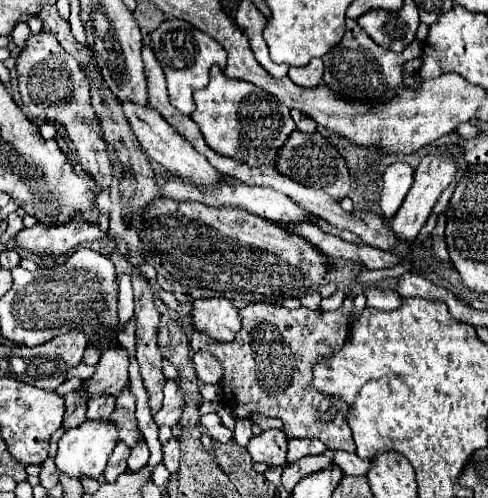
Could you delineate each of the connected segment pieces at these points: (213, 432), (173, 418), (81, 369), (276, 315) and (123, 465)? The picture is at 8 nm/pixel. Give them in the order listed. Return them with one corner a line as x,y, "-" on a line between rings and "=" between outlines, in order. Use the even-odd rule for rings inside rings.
215,412
201,416
201,426
207,428
207,434
217,442
229,442
233,438
233,432
223,426
221,418
=
167,380
165,384
165,398
163,398
163,408
153,416
157,426
173,426
179,422
185,406
185,390
177,380
=
83,362
79,363
77,366
71,368
65,376
65,382
73,377
80,377
81,379
87,379
91,377
95,372
95,367
87,365
=
347,296
343,300
343,306
335,311
309,310
305,306
297,310
289,310
283,306
275,304
249,304
241,308
241,318
243,326
237,332
235,340
229,344
219,344
209,334
205,332
193,332
191,334
191,346
193,350
207,350
213,356
219,358
223,364
223,380
221,380
221,390
223,390
223,404
237,416
237,418
249,418
251,414
259,412
263,416
271,418
281,418
283,420
283,432
287,438
317,438
321,440
329,450
347,450
355,452
353,446
353,436
349,430
349,424
345,422
345,404
331,404
329,398
323,394
317,394
313,390
311,378
313,378
313,362
321,358
323,354
333,354
333,350
339,350
349,332
349,322
351,322
351,312
353,312
353,298
-
329,408
337,408
337,414
333,420
325,422
321,416
329,412
=
117,442
117,446
115,446
115,450
113,450
113,456
109,458
107,468
105,468
105,472
103,472
103,476
105,476
107,482
115,482
115,478
127,470
129,452
131,452
131,448
129,448
125,442

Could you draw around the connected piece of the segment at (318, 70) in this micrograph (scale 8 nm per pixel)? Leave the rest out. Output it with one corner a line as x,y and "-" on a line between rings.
313,58
307,66
301,68
289,68
289,78
303,88
313,88
321,82
321,74
323,74
323,62
321,58

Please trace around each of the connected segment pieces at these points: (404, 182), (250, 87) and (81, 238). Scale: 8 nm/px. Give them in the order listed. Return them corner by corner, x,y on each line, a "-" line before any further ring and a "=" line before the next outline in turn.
395,162
387,166
387,170
383,172
379,206
381,206
381,214
387,220
391,220
393,214
399,210
405,194
413,184
413,176
415,176
415,168
407,162
=
219,66
211,68
209,84
203,90
197,90
193,98
197,110
191,118
199,124
207,146
223,156
247,162
249,166
273,164
281,142
285,142
289,132
295,130
295,122
291,120
287,106
255,84
227,78
=
71,218
65,224
37,224
33,228
23,228
17,234
17,246
35,254
65,254
71,248
91,242
105,240
109,234
101,230
99,224
89,224
83,218

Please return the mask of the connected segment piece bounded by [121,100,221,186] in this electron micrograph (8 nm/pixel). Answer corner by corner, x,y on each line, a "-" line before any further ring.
131,100
121,102
121,106
123,106
123,114
125,114
125,118
127,118
127,122
129,122
129,126
131,126
133,134
135,134
135,138
137,138
137,142
141,144
141,148
149,154
151,160
155,160
155,162
159,162
163,168
167,168
169,174
181,176
181,178
185,178
185,180
189,180
189,182
193,182
193,184
201,184
201,186
221,182
221,180
219,180
221,174
219,174
185,138
181,138
181,136
163,120
163,116
161,116
157,110
153,110
151,106
141,106
141,104
131,102

